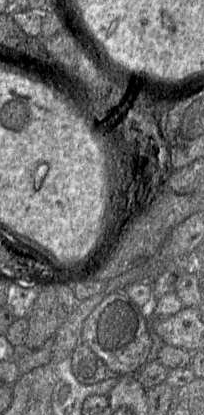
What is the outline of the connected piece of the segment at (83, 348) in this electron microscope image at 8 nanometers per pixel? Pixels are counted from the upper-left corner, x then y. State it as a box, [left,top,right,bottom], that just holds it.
[71,341,110,384]

